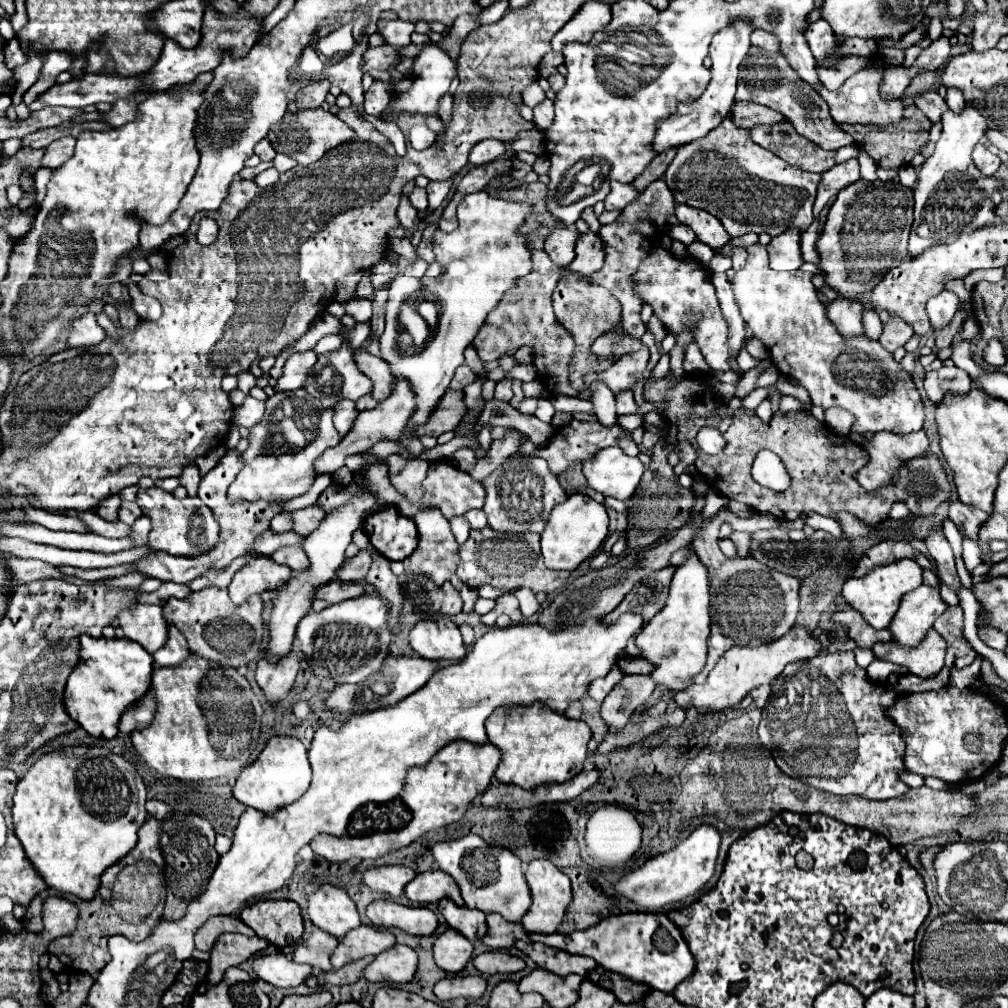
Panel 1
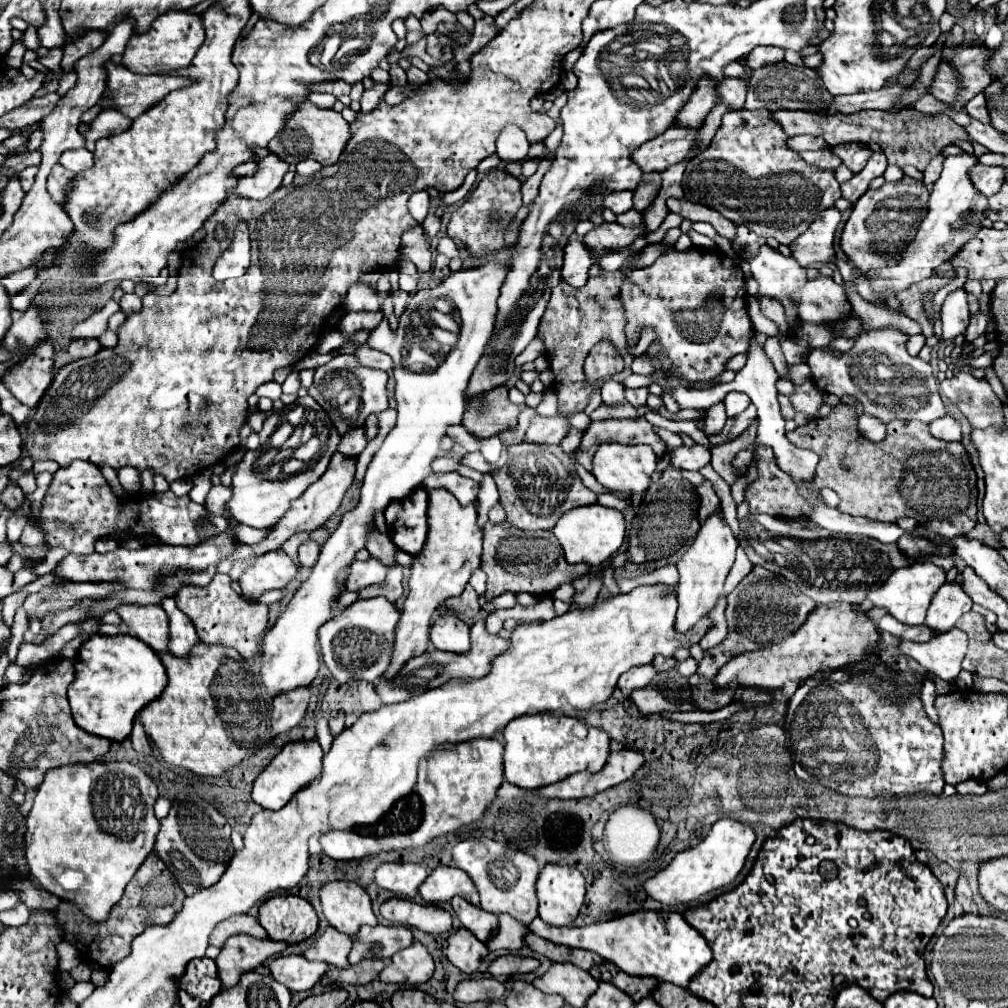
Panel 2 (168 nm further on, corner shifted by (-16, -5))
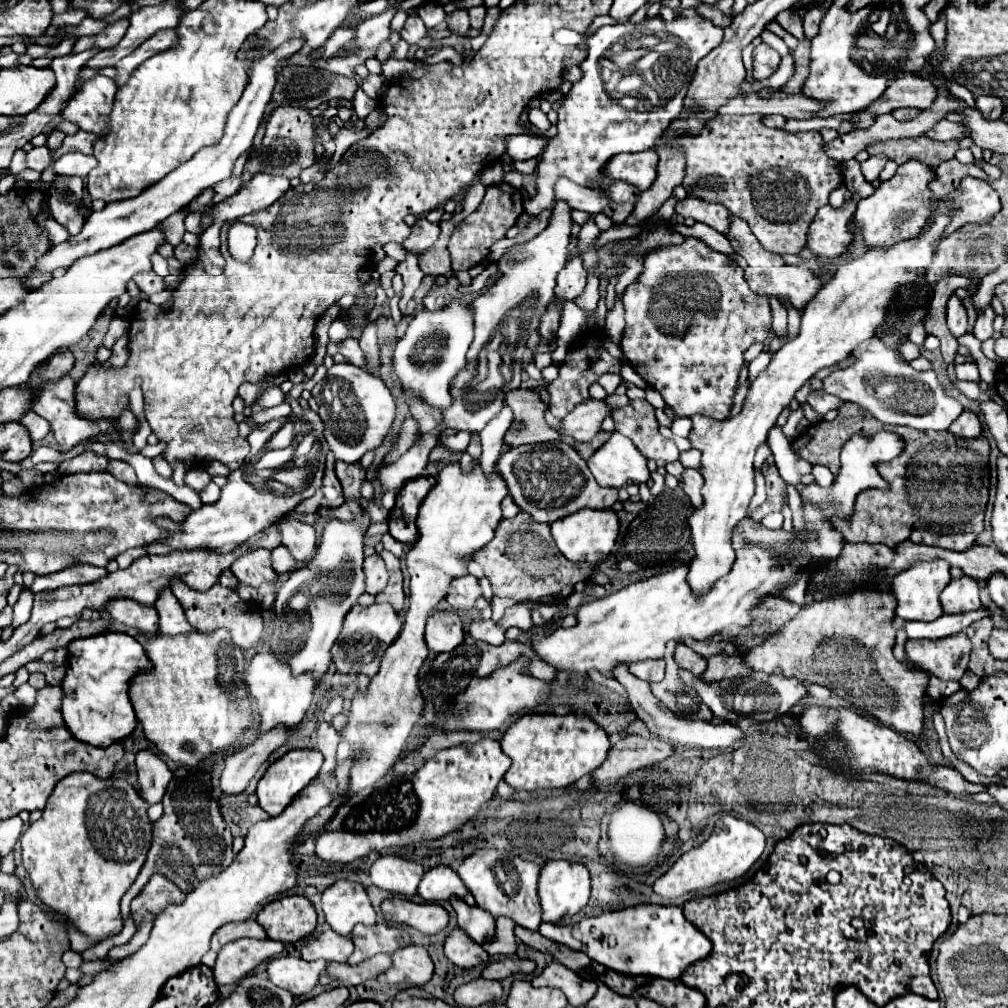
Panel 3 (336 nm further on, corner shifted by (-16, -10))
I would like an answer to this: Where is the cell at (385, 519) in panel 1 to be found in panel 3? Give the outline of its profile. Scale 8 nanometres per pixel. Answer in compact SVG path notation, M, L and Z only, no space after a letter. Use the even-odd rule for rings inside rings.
M420 476L408 480L396 494L396 504L388 516L390 534L400 542L414 542L418 536L416 516L418 508L428 494L428 490L436 484L434 476Z

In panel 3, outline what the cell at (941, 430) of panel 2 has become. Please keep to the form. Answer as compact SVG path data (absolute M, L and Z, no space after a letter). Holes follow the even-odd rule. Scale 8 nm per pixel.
M964 410L962 416L948 430L956 436L962 436L962 438L976 438L982 434L982 424L974 412Z

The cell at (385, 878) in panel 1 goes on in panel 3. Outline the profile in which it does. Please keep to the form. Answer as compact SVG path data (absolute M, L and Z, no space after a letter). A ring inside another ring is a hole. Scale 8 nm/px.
M396 854L380 856L370 868L370 878L374 886L384 888L402 898L412 898L416 894L422 874L424 874L422 864L404 860Z

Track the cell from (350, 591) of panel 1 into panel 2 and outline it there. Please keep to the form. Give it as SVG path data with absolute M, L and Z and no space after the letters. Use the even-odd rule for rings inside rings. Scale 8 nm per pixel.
M396 565L388 571L384 583L358 591L360 599L370 599L370 597L378 597L378 595L384 595L390 603L396 603L402 597L402 567L400 565Z

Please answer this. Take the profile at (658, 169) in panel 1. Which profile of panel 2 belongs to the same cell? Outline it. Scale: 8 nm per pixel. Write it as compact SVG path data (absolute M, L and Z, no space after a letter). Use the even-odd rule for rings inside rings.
M660 171L644 173L642 183L640 183L638 189L634 191L634 209L642 211L642 209L646 209L648 205L652 205L652 201L656 199L660 187L662 187L662 173L660 173Z

